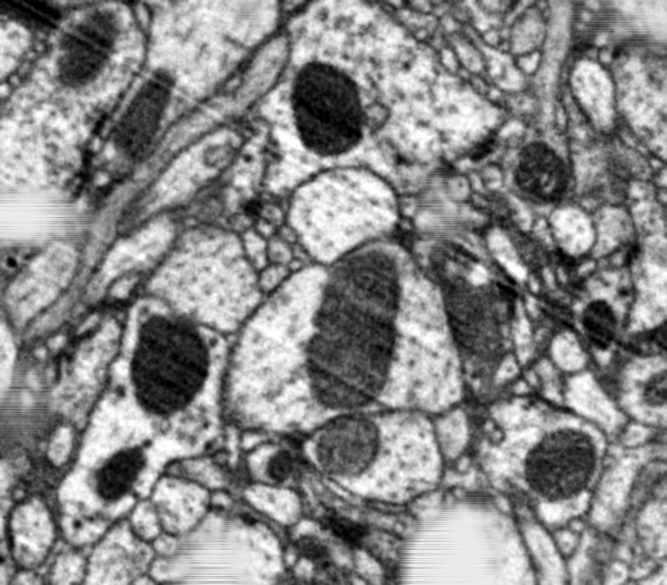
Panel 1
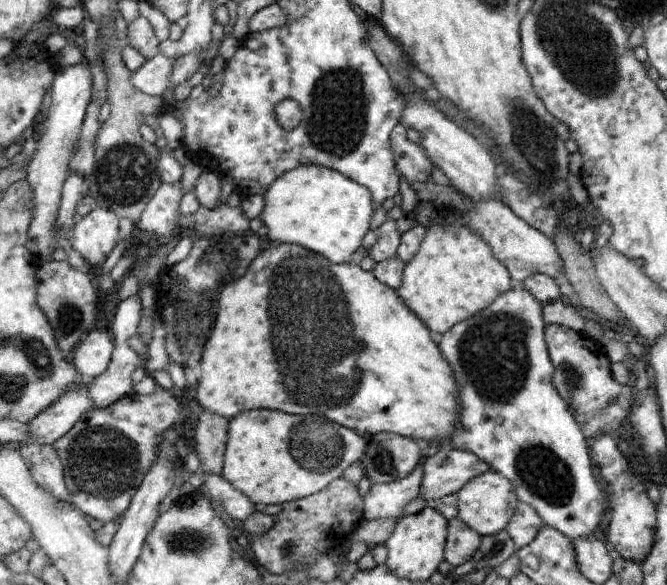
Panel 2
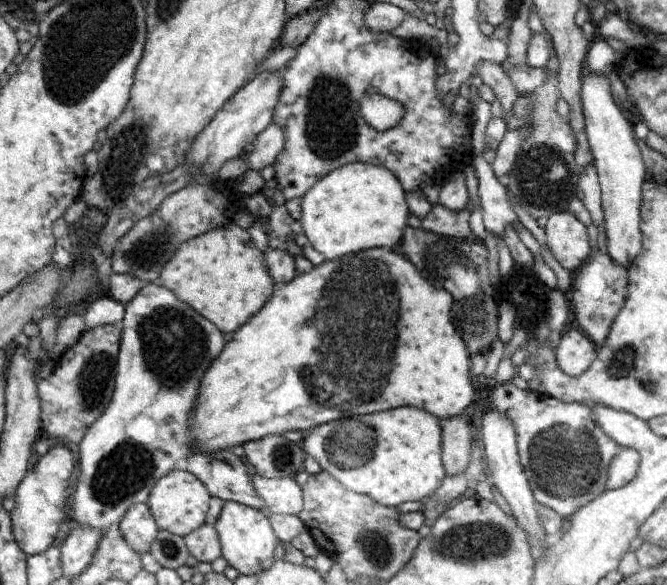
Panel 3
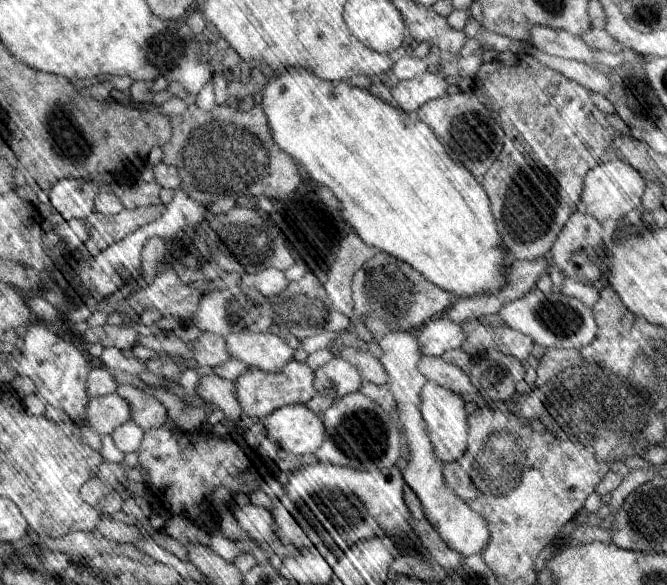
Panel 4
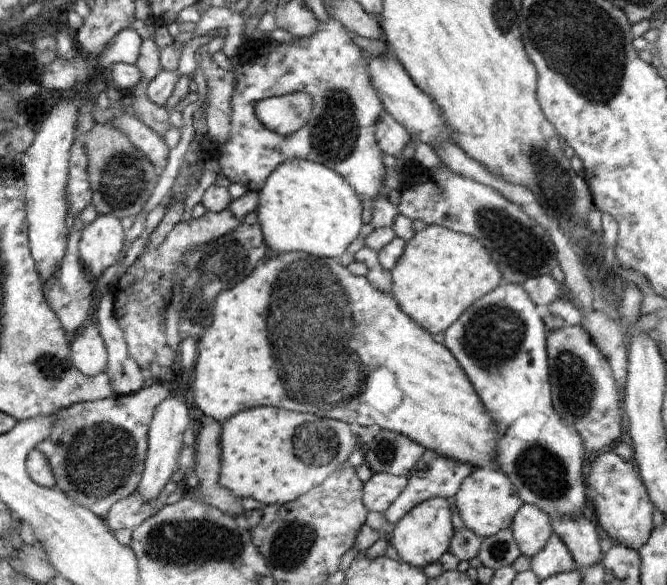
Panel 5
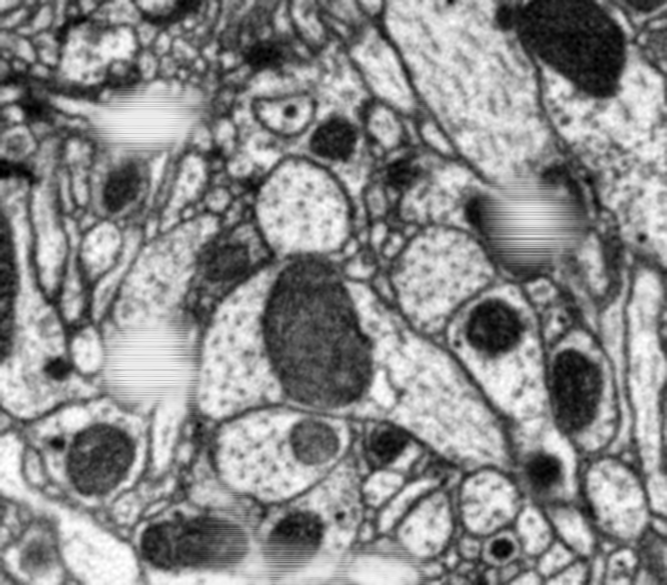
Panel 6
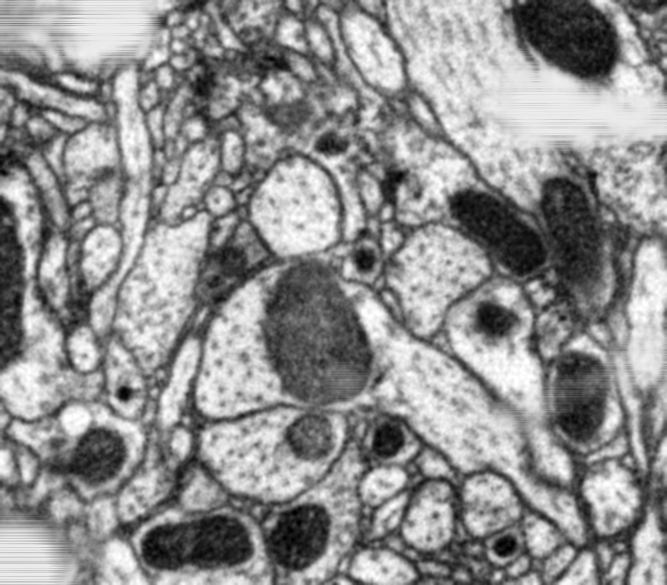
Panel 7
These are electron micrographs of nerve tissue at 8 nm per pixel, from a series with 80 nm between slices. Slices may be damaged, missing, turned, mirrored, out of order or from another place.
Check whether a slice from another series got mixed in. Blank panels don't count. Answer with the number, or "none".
4

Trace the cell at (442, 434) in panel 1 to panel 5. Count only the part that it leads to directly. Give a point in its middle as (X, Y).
(209, 439)

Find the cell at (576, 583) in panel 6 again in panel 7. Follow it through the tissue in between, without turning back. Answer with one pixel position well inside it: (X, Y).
(580, 582)

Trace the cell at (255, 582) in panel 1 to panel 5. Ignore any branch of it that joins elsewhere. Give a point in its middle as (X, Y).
(424, 535)

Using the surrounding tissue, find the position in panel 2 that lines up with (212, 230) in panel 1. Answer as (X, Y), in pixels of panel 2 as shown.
(454, 230)

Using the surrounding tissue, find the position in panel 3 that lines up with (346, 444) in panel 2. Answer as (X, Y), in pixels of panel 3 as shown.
(320, 444)

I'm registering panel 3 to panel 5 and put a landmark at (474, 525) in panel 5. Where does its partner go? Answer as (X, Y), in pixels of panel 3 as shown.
(192, 525)

